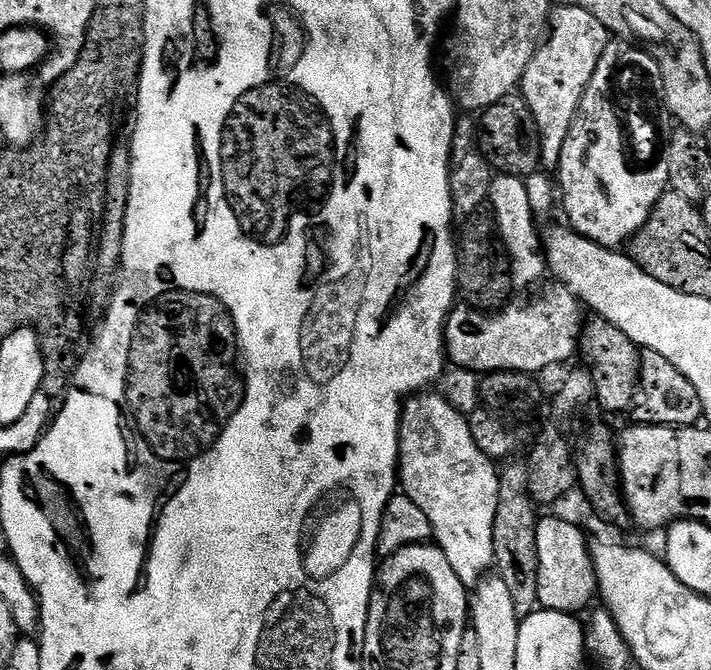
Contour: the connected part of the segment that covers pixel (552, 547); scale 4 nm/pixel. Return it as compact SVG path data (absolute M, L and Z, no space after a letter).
M553 516L541 517L536 526L536 596L545 611L579 613L597 591L597 577L591 570L587 535L579 527Z

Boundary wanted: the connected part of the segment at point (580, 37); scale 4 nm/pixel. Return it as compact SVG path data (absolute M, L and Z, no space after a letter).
M557 8L557 12L555 9L550 16L550 31L522 81L522 98L530 106L540 131L540 162L548 170L559 169L562 150L580 113L586 86L590 86L598 62L610 48L608 28L602 26L594 14L581 8Z

